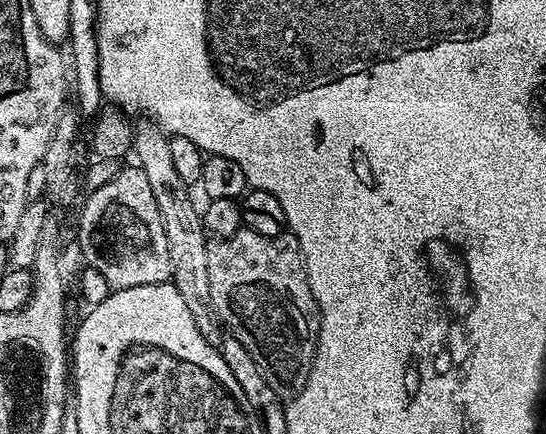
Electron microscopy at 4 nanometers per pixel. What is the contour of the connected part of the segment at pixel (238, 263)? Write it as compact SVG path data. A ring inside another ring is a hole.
M242 227L226 241L217 241L209 255L210 303L216 316L223 319L229 313L229 305L237 312L241 325L231 329L251 351L251 355L261 364L265 378L275 387L275 391L292 399L303 391L311 375L313 357L317 353L317 336L321 330L321 314L317 311L317 301L313 298L309 276L305 270L305 260L299 247L299 239L294 233L283 232L272 237L259 235Z

